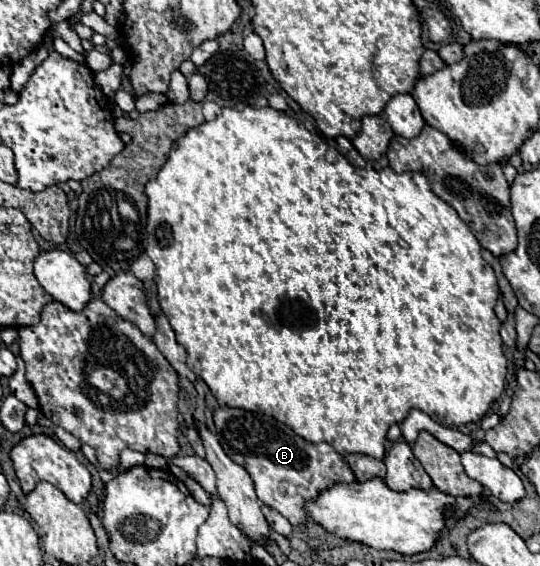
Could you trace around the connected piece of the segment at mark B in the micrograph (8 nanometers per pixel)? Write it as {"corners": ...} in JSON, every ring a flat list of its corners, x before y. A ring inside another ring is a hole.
{"corners":[[221,407,213,413,215,433,223,451,251,475,257,499,279,511,291,525,305,525,309,515,305,503,335,483,355,483,349,463,329,443,309,443,295,435,287,425,267,415,255,415,243,409]]}

